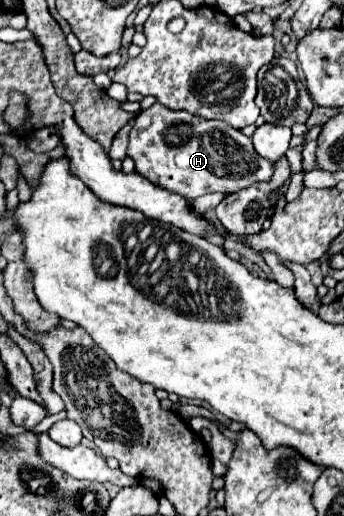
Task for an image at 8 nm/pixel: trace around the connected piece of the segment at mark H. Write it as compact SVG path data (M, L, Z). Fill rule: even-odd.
M152 104L148 110L140 112L140 116L136 118L132 132L130 132L128 156L134 160L136 172L142 174L146 180L150 180L154 186L172 190L188 200L204 196L208 192L232 194L256 182L270 182L274 174L274 162L262 158L254 150L252 138L244 136L240 130L220 120L204 120L190 112L172 112L164 108L162 104Z

